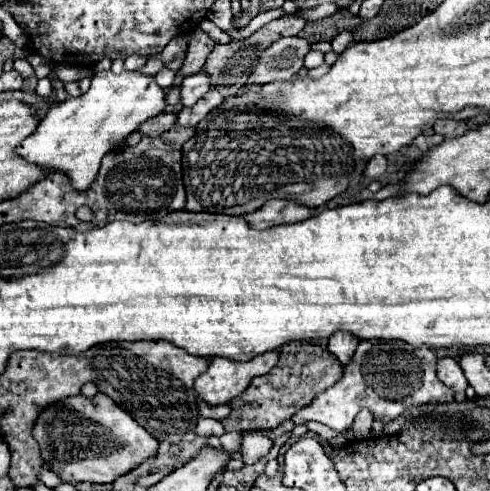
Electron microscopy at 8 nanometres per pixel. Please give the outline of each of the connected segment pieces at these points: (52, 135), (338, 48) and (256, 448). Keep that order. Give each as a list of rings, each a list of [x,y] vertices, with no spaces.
[[[111,70],[97,72],[91,76],[91,86],[85,94],[67,98],[47,112],[39,128],[19,144],[17,154],[43,168],[65,172],[73,188],[87,190],[97,176],[101,158],[115,148],[119,140],[137,130],[141,122],[159,116],[165,106],[167,94],[165,88],[155,82],[155,76],[137,70],[121,74],[113,74]]]
[[[344,31],[338,34],[332,41],[332,49],[337,54],[341,54],[353,42],[353,35],[349,31]]]
[[[248,432],[243,435],[240,452],[245,465],[252,465],[261,458],[267,456],[273,442],[261,434],[261,432]]]

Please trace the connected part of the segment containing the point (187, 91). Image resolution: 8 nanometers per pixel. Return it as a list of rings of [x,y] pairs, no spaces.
[[[201,70],[197,74],[185,76],[183,84],[181,84],[181,104],[183,106],[193,106],[209,88],[211,88],[209,72]]]

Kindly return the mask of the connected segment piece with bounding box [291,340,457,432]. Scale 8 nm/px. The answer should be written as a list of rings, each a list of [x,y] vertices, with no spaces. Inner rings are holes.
[[[361,340],[357,346],[355,356],[351,358],[351,362],[343,368],[345,374],[341,378],[341,382],[333,384],[331,388],[327,388],[325,392],[317,394],[313,398],[311,404],[307,404],[305,408],[301,408],[299,412],[293,414],[293,422],[295,424],[305,424],[309,420],[321,422],[325,426],[329,426],[331,430],[337,432],[345,432],[355,416],[361,410],[369,410],[373,412],[375,420],[389,424],[393,420],[397,420],[399,416],[405,416],[407,410],[417,408],[433,408],[427,414],[419,414],[413,420],[421,420],[421,418],[439,418],[445,414],[447,420],[453,420],[455,416],[455,394],[449,386],[445,386],[439,376],[437,376],[437,356],[433,350],[429,350],[427,346],[423,348],[413,348],[411,344],[399,342],[399,340]]]

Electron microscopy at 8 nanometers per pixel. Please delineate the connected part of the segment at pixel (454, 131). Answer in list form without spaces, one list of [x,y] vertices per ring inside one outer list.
[[[437,120],[433,126],[435,134],[441,134],[443,138],[455,138],[461,136],[463,132],[467,132],[467,124],[465,122],[457,122],[457,120]]]

